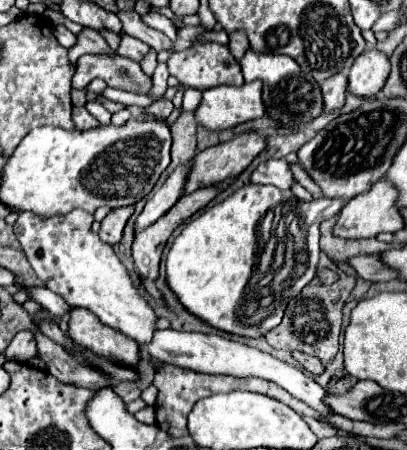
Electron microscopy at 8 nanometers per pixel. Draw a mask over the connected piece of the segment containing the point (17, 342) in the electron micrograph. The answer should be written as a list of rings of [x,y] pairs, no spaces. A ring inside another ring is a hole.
[[[18,332],[14,338],[12,338],[12,342],[10,342],[10,346],[4,350],[4,354],[2,356],[6,356],[6,360],[20,360],[20,362],[28,362],[30,358],[34,358],[36,356],[36,342],[34,342],[34,336],[32,336],[32,332]]]

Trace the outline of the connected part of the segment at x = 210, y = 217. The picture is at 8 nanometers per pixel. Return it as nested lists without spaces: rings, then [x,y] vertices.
[[[246,184],[186,224],[166,256],[168,286],[192,314],[214,328],[250,338],[264,336],[280,324],[288,302],[316,276],[320,254],[318,226],[336,216],[346,202],[332,198],[300,202],[290,190],[280,190],[270,184]]]

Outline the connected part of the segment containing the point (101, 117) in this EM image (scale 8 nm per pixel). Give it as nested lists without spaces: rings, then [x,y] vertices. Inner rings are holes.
[[[92,100],[92,102],[88,102],[86,104],[86,110],[100,122],[100,124],[108,124],[110,122],[110,118],[112,118],[112,114],[100,104],[100,102],[96,102],[96,100]]]

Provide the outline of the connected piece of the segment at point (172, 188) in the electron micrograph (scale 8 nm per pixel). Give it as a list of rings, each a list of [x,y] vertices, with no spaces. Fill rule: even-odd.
[[[188,164],[176,168],[168,180],[164,182],[164,186],[160,188],[160,192],[156,192],[148,204],[144,206],[144,210],[140,212],[140,216],[134,222],[134,230],[140,232],[144,228],[148,228],[150,224],[154,224],[160,216],[164,216],[182,196],[182,188],[184,188],[184,180],[186,180],[186,172],[188,172]]]

